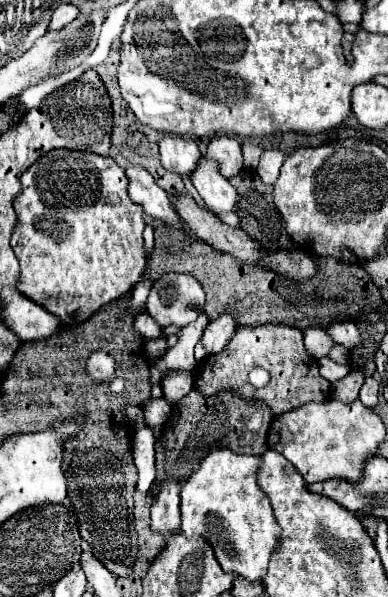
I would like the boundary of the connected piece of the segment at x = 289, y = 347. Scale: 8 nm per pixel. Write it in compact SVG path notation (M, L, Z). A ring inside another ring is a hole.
M282 324L240 326L234 340L220 354L212 354L198 364L198 376L194 384L204 396L212 396L220 390L234 390L240 392L246 400L262 398L272 408L274 416L280 416L308 402L326 402L332 396L332 384L320 376L318 360L304 350L302 332L298 328ZM256 366L272 374L270 382L264 388L254 388L248 382L248 372Z

